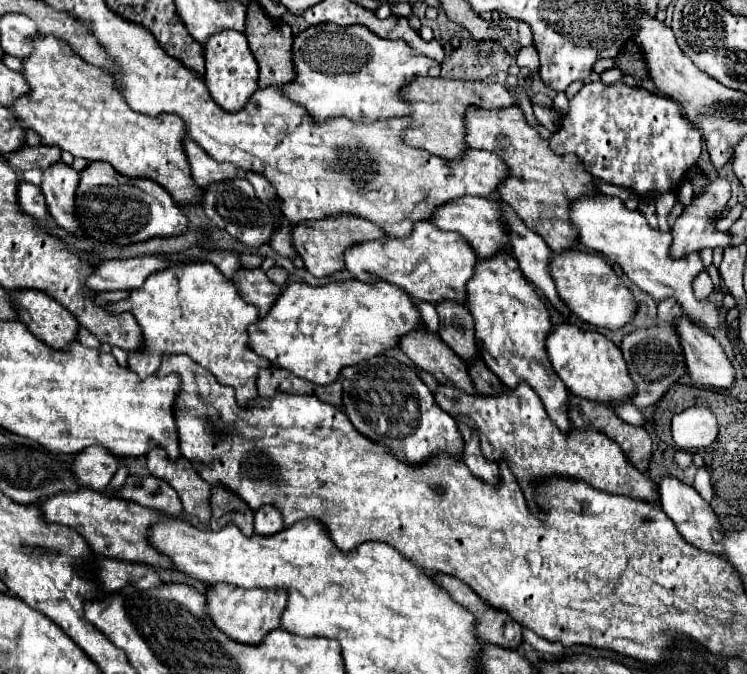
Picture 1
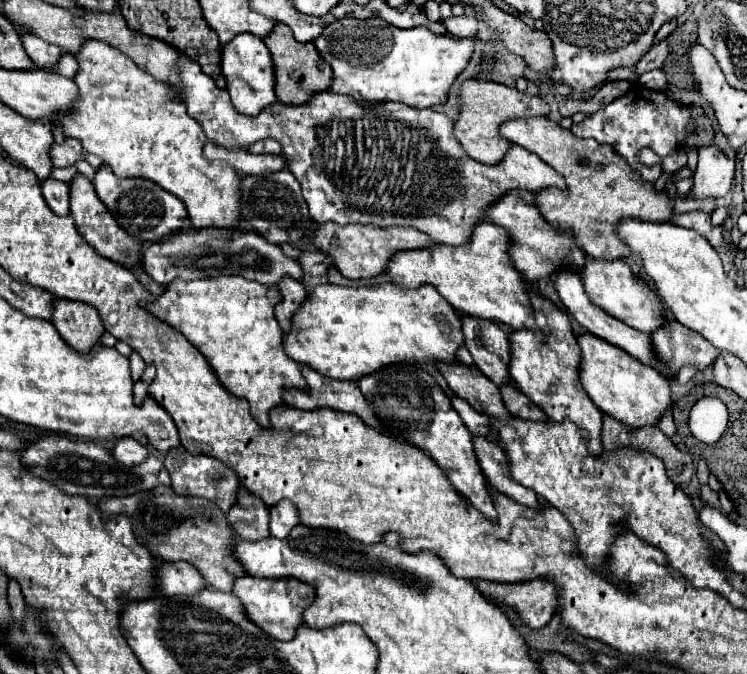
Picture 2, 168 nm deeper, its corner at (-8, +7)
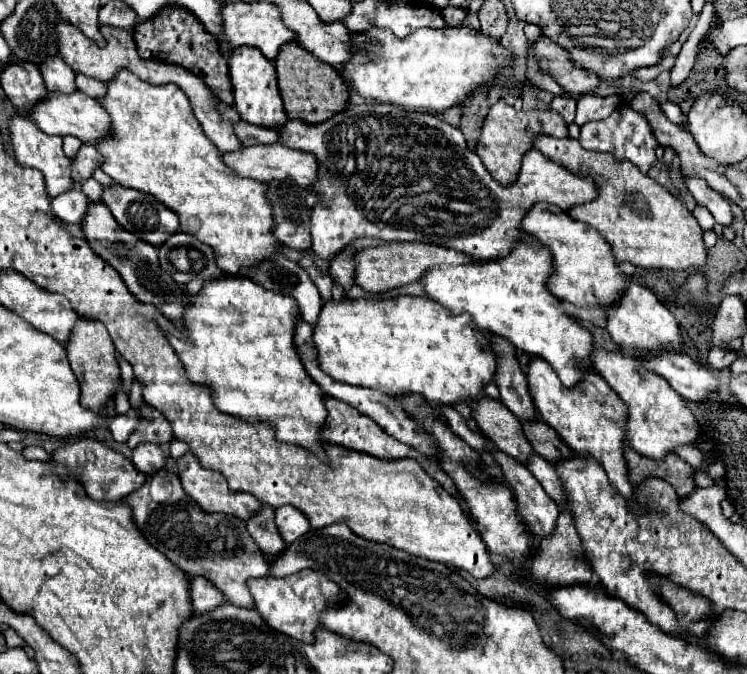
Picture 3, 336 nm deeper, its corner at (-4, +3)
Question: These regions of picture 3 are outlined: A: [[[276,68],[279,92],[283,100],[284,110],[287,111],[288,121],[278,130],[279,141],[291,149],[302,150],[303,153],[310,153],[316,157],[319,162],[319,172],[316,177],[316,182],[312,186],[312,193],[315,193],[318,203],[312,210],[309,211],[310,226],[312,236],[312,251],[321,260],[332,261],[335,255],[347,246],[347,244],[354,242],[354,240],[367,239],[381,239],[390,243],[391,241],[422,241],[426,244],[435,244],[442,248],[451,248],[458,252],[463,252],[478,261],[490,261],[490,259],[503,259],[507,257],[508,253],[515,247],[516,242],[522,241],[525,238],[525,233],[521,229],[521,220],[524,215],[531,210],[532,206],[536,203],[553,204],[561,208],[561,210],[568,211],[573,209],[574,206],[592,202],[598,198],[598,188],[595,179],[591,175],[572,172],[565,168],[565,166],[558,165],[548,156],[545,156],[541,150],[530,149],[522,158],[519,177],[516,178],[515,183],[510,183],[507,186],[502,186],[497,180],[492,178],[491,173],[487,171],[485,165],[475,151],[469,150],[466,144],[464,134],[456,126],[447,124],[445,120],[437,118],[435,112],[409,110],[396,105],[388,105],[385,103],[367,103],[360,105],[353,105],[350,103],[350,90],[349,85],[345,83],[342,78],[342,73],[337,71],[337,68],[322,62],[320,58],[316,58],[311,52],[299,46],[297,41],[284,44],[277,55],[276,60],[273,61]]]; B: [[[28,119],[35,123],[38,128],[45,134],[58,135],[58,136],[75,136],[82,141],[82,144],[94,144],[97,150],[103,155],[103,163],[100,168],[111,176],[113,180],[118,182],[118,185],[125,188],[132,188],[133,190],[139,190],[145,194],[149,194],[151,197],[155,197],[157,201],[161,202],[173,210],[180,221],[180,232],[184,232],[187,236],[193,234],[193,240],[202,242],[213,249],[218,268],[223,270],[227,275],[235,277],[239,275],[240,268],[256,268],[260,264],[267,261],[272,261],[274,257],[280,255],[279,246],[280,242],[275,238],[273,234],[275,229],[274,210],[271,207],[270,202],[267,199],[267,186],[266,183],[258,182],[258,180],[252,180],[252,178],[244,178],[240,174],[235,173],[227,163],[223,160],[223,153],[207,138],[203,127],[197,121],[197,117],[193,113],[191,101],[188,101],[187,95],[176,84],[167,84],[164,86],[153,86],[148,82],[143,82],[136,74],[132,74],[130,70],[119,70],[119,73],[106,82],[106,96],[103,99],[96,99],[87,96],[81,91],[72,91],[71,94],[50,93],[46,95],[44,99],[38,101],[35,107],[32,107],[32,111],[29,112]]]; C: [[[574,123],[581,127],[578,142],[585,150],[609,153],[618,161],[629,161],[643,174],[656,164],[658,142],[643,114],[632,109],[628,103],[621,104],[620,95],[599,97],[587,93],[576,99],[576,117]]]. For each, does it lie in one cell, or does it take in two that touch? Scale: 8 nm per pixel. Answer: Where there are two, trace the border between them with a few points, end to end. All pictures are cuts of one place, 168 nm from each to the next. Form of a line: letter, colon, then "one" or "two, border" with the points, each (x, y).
A: two, border (349, 102), (338, 113), (322, 122), (312, 123), (298, 118), (288, 119)
B: two, border (98, 99), (97, 101), (110, 116), (111, 130), (108, 136), (95, 144)
C: two, border (620, 103), (603, 119), (589, 121), (581, 127)

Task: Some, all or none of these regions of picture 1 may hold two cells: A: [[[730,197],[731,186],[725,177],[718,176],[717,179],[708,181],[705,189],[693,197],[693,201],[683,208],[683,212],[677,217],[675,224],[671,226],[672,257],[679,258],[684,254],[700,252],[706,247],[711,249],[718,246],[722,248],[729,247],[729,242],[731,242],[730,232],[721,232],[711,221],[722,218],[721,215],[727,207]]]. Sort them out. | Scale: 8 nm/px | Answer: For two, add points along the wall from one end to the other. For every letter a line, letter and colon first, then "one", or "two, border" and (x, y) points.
A: one

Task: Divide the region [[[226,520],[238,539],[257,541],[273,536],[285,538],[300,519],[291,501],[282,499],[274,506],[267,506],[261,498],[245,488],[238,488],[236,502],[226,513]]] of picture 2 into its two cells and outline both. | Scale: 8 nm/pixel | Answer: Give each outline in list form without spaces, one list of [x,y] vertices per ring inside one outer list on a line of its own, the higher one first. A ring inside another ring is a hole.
[[[238,488],[236,502],[226,513],[226,520],[238,539],[262,540],[270,536],[269,507],[245,488]]]
[[[282,499],[269,507],[269,532],[275,538],[285,538],[294,526],[299,525],[297,508],[291,501]]]

